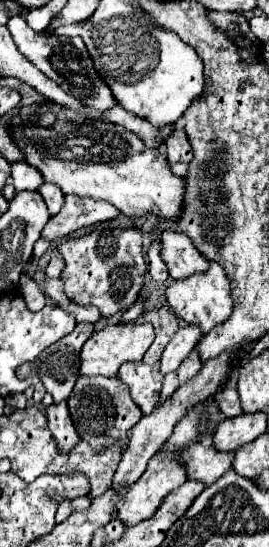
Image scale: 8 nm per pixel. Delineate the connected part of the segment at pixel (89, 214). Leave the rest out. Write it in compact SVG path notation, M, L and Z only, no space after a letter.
M65 196L63 208L55 216L49 218L41 236L49 242L61 240L83 226L91 226L95 222L117 218L117 216L119 216L119 210L107 204L105 200Z

